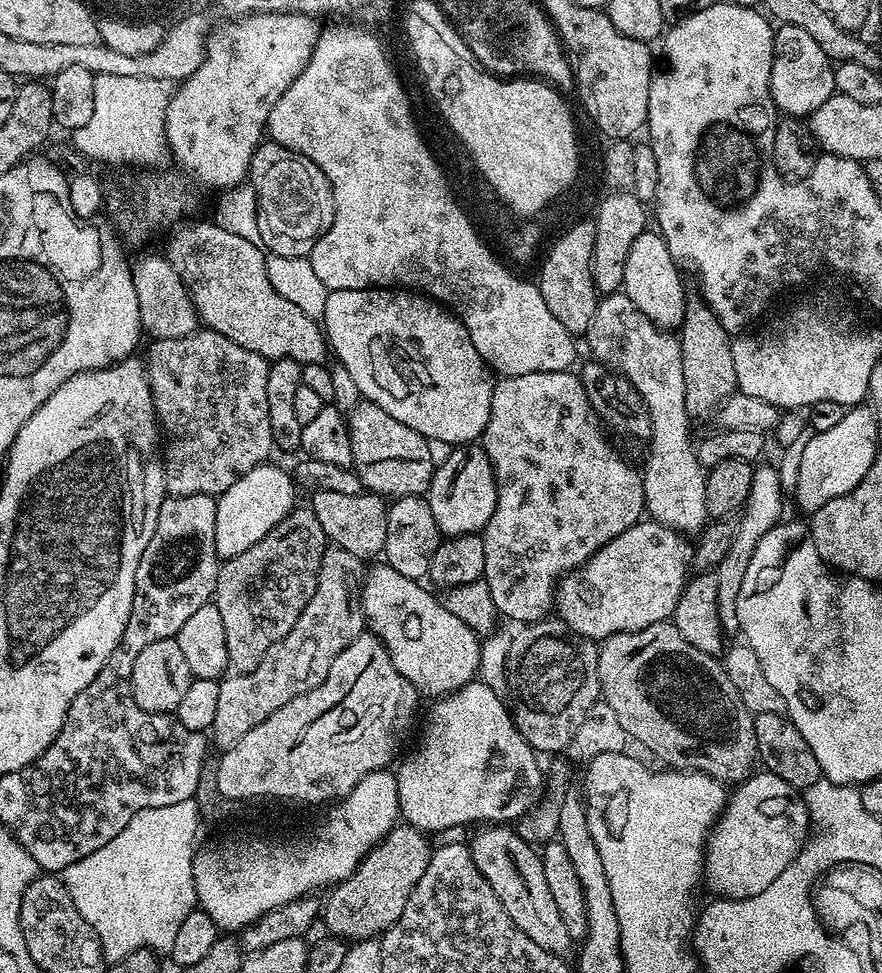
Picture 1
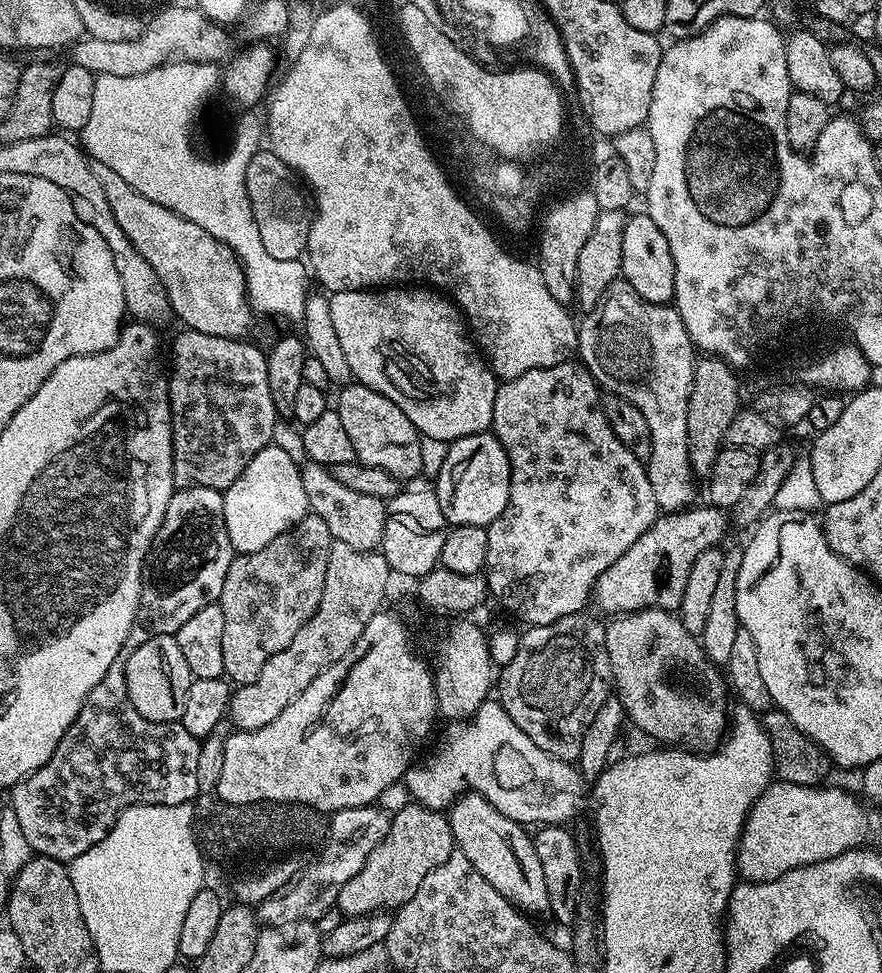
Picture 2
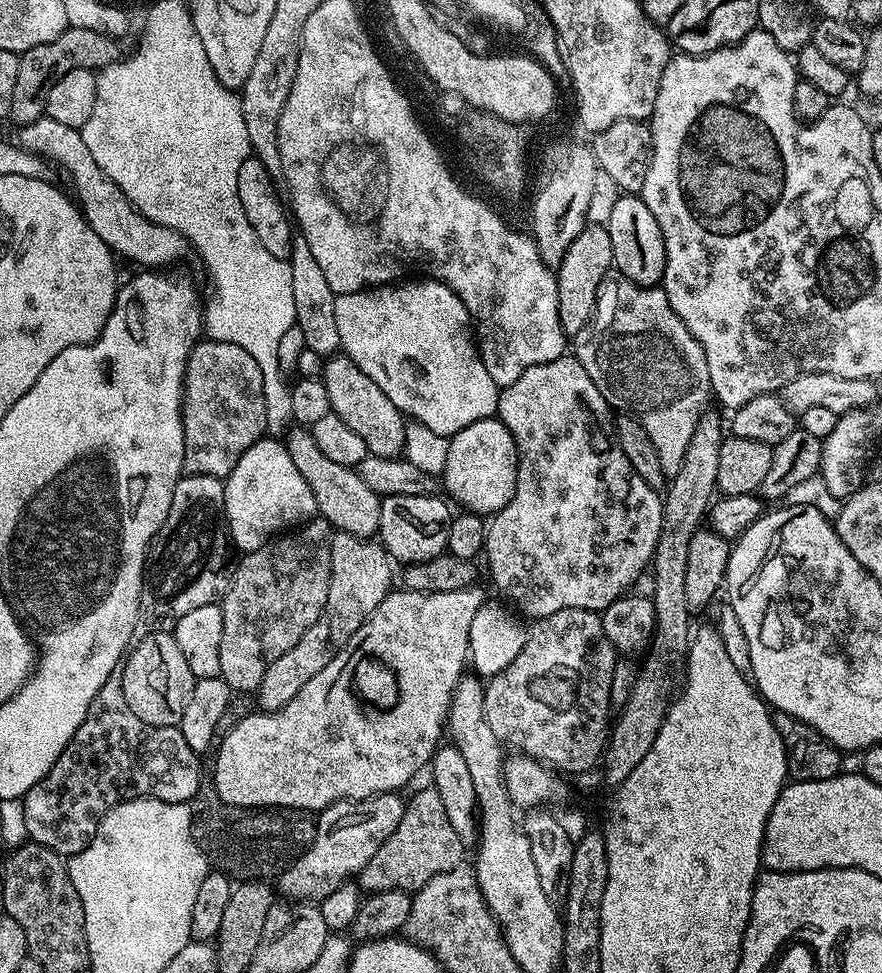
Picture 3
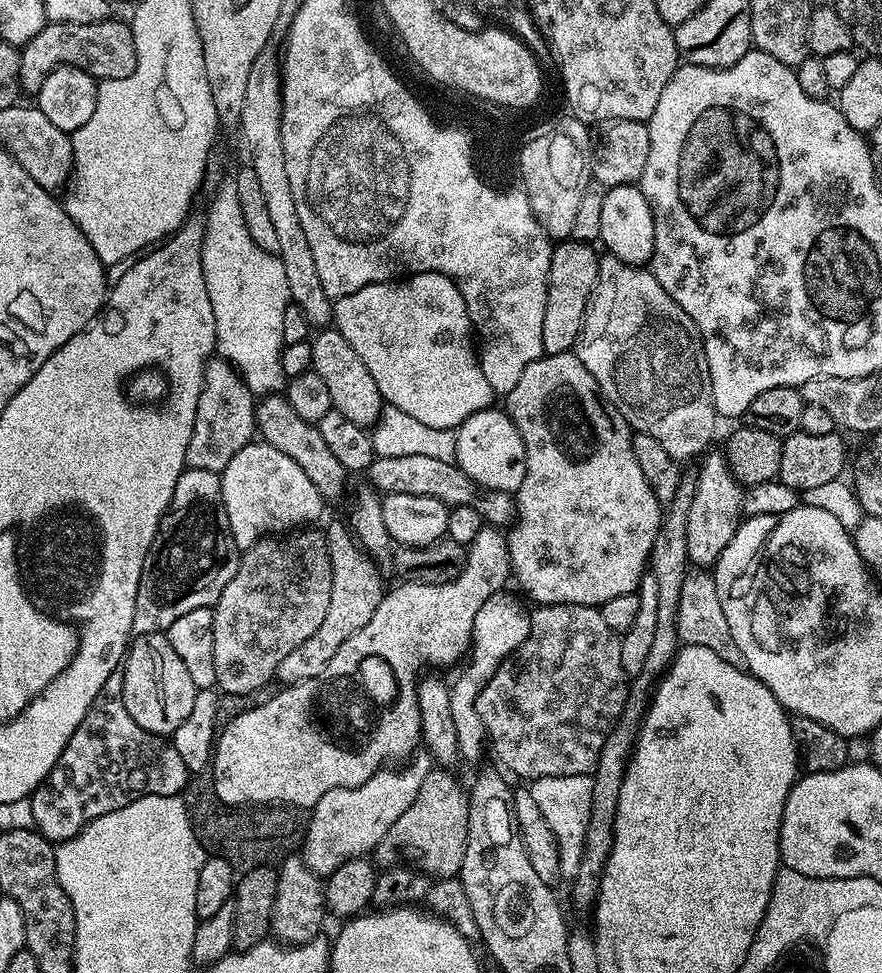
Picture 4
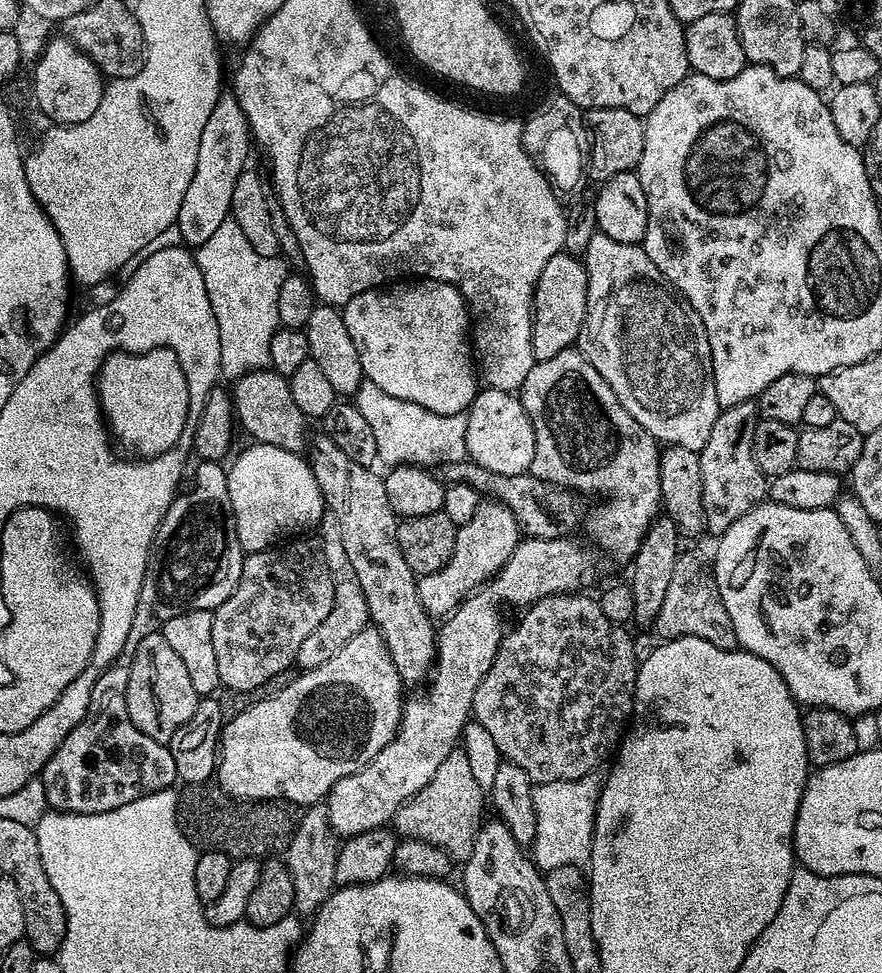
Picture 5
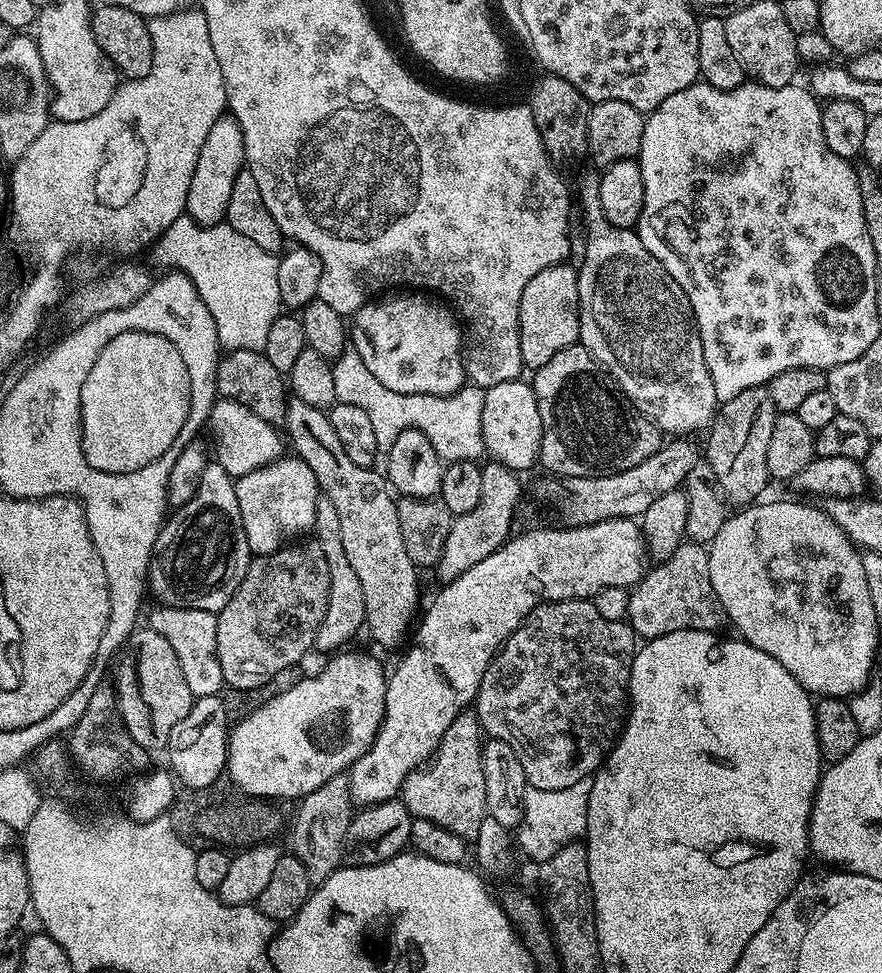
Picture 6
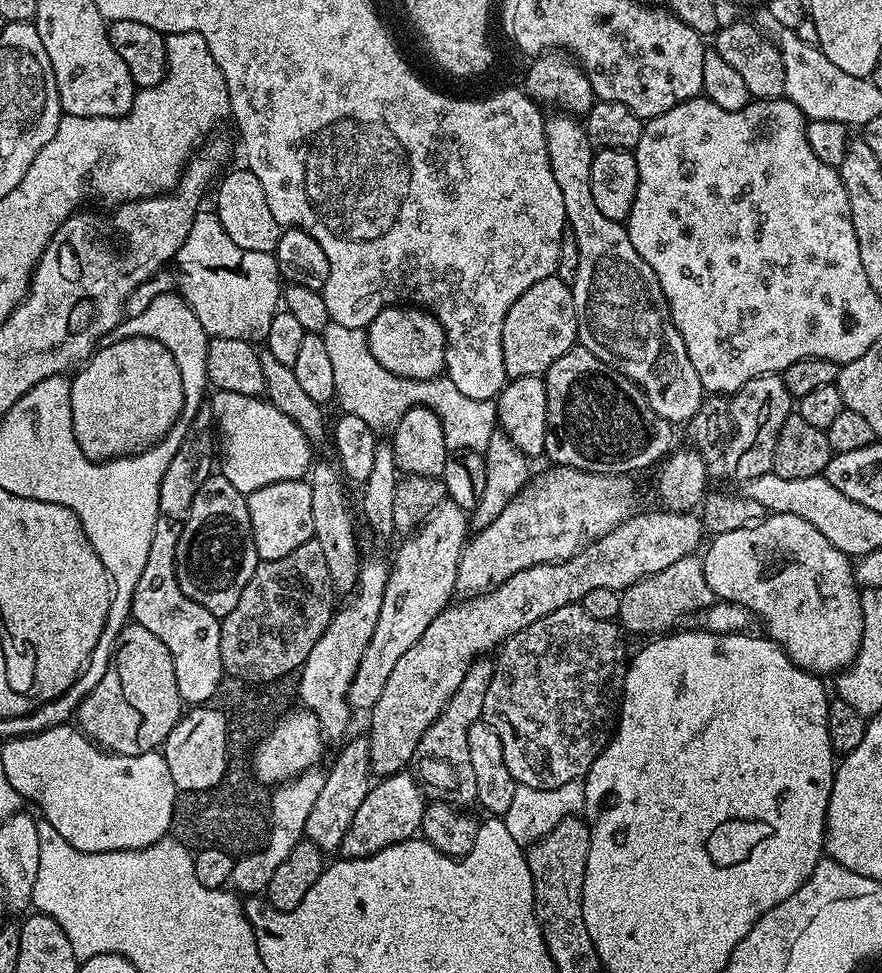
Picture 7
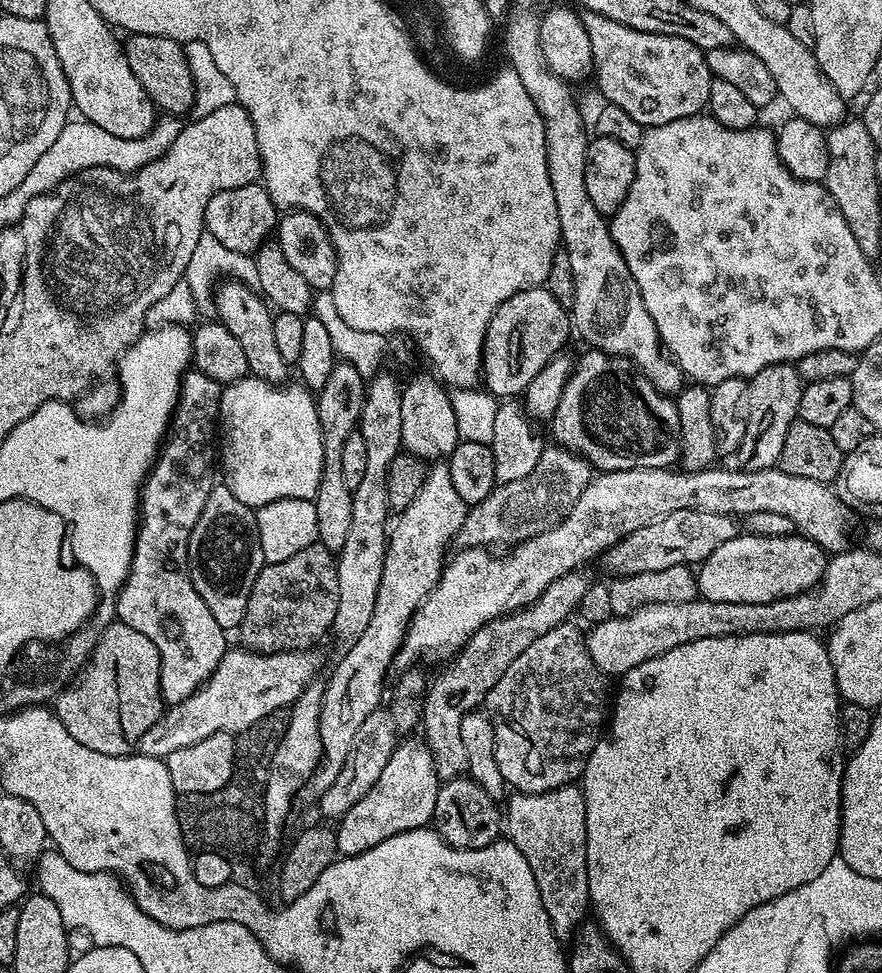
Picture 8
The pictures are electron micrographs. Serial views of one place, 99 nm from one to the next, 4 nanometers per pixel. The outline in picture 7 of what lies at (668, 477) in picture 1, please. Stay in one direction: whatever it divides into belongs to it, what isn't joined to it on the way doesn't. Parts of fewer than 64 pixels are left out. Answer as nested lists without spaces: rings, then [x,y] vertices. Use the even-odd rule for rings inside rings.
[[[552,115],[556,116],[544,120],[550,166],[554,170],[554,180],[558,182],[558,190],[562,190],[562,202],[566,206],[568,219],[567,227],[574,230],[574,238],[578,244],[577,274],[571,285],[578,322],[576,339],[579,347],[590,350],[594,358],[608,365],[625,381],[633,380],[644,391],[654,415],[661,416],[672,424],[687,425],[688,421],[700,413],[700,408],[706,399],[706,389],[702,386],[702,378],[698,378],[698,370],[694,370],[694,362],[690,362],[690,354],[686,352],[686,342],[678,326],[674,326],[672,311],[668,309],[664,291],[658,282],[658,274],[654,274],[654,270],[650,270],[642,254],[634,250],[634,242],[630,242],[627,227],[619,220],[606,218],[606,214],[602,214],[602,210],[598,210],[598,205],[594,203],[592,189],[594,149],[592,143],[588,141],[583,123],[575,116]]]

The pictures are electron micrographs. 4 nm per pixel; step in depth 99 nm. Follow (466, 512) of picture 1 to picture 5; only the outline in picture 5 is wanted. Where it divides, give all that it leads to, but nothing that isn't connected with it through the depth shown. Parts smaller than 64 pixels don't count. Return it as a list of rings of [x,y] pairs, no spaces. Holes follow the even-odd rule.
[[[481,387],[466,415],[466,450],[469,460],[486,470],[494,470],[494,474],[522,474],[531,469],[534,462],[534,426],[522,406],[519,395],[497,388]]]

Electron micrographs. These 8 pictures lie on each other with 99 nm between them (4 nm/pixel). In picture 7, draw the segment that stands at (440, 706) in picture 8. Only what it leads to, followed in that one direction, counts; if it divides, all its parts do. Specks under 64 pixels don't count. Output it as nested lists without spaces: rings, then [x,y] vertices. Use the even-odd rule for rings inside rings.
[[[481,658],[472,664],[472,669],[466,674],[466,678],[462,678],[462,686],[458,686],[458,690],[454,692],[452,697],[446,702],[446,706],[442,710],[442,714],[438,714],[438,718],[430,726],[430,730],[426,730],[426,734],[422,734],[422,738],[416,747],[416,754],[414,757],[414,776],[419,781],[420,787],[433,801],[451,804],[461,810],[467,809],[467,804],[470,806],[476,804],[476,795],[478,794],[478,782],[474,780],[474,765],[470,762],[470,728],[474,726],[476,720],[481,719],[484,715],[484,703],[486,702],[486,690],[490,690],[490,678],[492,677],[492,669],[494,667],[493,661],[488,658]]]

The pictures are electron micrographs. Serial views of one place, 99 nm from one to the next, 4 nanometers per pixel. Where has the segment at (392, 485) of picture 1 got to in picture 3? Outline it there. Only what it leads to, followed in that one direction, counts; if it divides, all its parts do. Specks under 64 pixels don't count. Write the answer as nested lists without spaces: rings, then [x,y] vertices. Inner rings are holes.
[[[333,354],[324,361],[322,379],[326,386],[326,394],[330,394],[332,412],[355,430],[366,442],[369,453],[374,456],[398,456],[404,450],[404,426],[406,417],[403,412],[382,394],[378,382],[367,374],[362,374],[358,366],[348,356]]]

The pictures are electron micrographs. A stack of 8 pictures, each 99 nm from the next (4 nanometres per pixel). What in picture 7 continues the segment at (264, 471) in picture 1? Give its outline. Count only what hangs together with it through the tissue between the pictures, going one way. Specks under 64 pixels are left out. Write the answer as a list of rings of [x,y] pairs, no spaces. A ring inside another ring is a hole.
[[[283,480],[262,486],[247,493],[248,513],[252,527],[252,541],[260,560],[286,558],[290,550],[298,550],[307,540],[313,539],[314,513],[310,510],[308,480]]]

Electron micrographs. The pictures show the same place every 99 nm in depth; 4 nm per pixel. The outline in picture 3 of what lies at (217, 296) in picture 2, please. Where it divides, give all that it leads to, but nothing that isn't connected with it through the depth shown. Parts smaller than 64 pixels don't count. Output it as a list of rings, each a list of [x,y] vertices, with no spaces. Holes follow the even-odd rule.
[[[47,114],[43,116],[39,116],[35,122],[32,124],[22,124],[19,125],[18,131],[20,132],[17,136],[14,136],[15,143],[19,144],[20,147],[24,148],[28,152],[34,152],[37,156],[43,158],[45,161],[51,162],[53,160],[54,163],[57,164],[58,167],[61,168],[62,171],[68,175],[68,180],[72,183],[72,192],[71,195],[74,197],[75,203],[78,205],[83,219],[86,221],[87,227],[92,228],[94,230],[94,234],[98,234],[98,238],[100,239],[100,244],[103,247],[113,248],[114,251],[117,252],[120,256],[125,256],[128,260],[133,260],[134,263],[140,264],[136,266],[143,266],[145,269],[148,270],[160,270],[163,269],[165,266],[171,265],[168,264],[171,260],[180,260],[184,256],[184,251],[189,251],[190,245],[187,240],[185,240],[184,235],[181,232],[175,232],[174,230],[170,230],[166,226],[162,226],[161,224],[155,224],[154,222],[150,222],[147,218],[136,210],[136,207],[132,205],[131,202],[128,201],[126,198],[126,194],[124,191],[119,188],[113,180],[109,180],[107,176],[105,176],[104,172],[96,162],[94,162],[94,156],[90,154],[90,149],[87,148],[86,142],[82,142],[82,134],[80,133],[79,128],[71,128],[70,126],[65,126],[63,122],[54,122],[54,118],[50,118]]]

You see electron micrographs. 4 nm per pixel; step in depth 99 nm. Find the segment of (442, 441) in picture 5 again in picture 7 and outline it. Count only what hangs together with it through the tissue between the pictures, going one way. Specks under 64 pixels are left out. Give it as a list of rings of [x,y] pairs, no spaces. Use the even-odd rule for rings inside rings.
[[[329,322],[324,327],[322,335],[332,363],[336,400],[344,412],[358,414],[358,418],[363,418],[366,426],[388,430],[411,408],[429,408],[434,410],[434,414],[438,414],[442,422],[449,450],[468,448],[471,452],[481,454],[490,442],[490,434],[498,431],[496,406],[493,401],[466,398],[466,394],[461,394],[458,386],[454,386],[454,382],[447,378],[411,380],[386,370],[378,362],[378,358],[370,354],[365,329]]]

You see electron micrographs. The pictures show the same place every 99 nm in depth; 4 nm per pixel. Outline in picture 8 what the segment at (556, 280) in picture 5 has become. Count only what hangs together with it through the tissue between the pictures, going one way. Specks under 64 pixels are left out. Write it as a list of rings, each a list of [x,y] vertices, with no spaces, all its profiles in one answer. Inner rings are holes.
[[[547,287],[522,290],[514,298],[506,298],[494,318],[484,339],[484,366],[482,384],[497,398],[519,397],[538,378],[538,370],[565,351],[568,335],[573,335],[574,325],[569,309],[560,304]]]

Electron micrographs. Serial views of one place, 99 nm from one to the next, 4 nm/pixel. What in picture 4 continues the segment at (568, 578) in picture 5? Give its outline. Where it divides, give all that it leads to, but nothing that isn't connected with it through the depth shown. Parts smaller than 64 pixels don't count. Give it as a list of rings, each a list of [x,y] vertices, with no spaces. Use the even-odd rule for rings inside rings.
[[[420,750],[407,761],[406,766],[397,767],[400,768],[397,772],[381,770],[353,788],[326,790],[310,812],[302,845],[304,864],[310,866],[316,876],[327,878],[344,862],[375,853],[378,842],[386,838],[386,830],[398,822],[405,810],[410,810],[410,802],[414,802],[418,795],[422,778],[426,778],[433,767],[432,757],[427,751]]]

